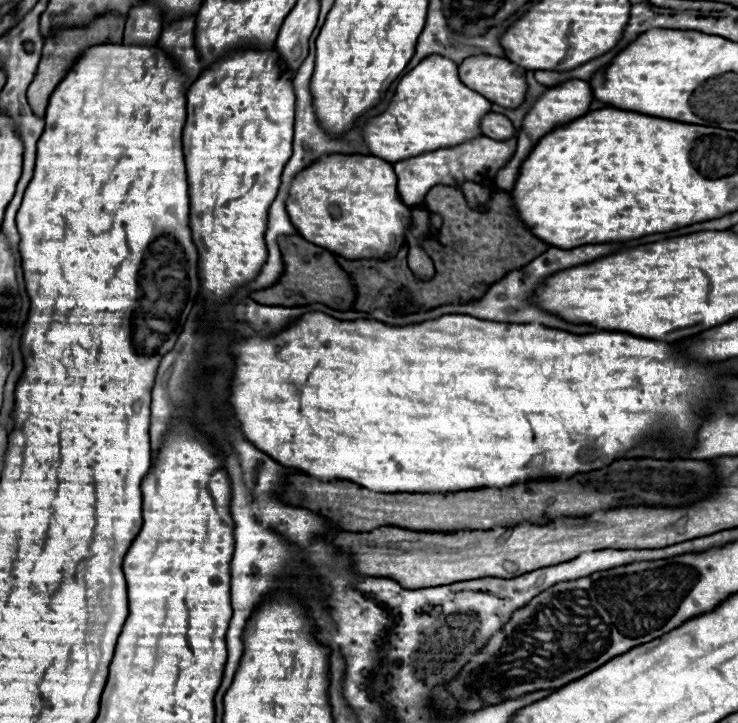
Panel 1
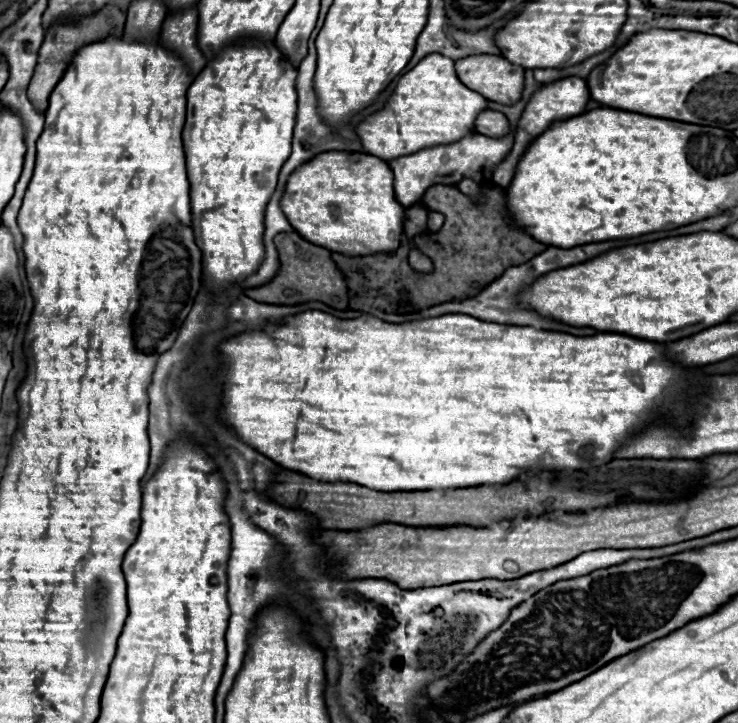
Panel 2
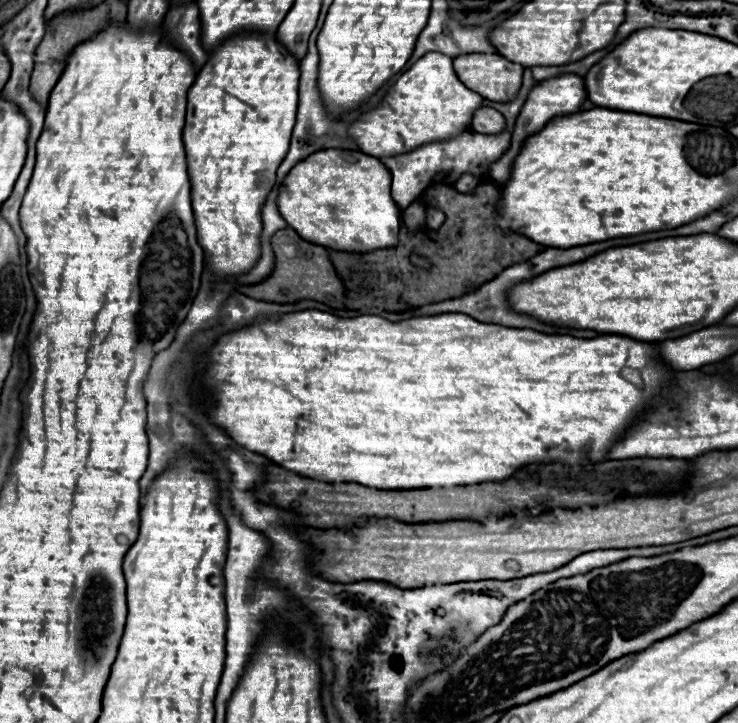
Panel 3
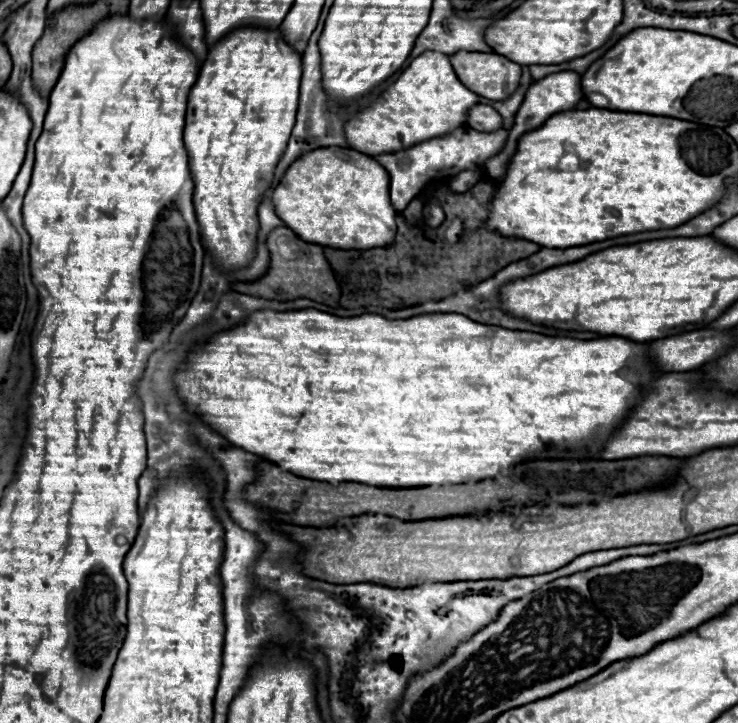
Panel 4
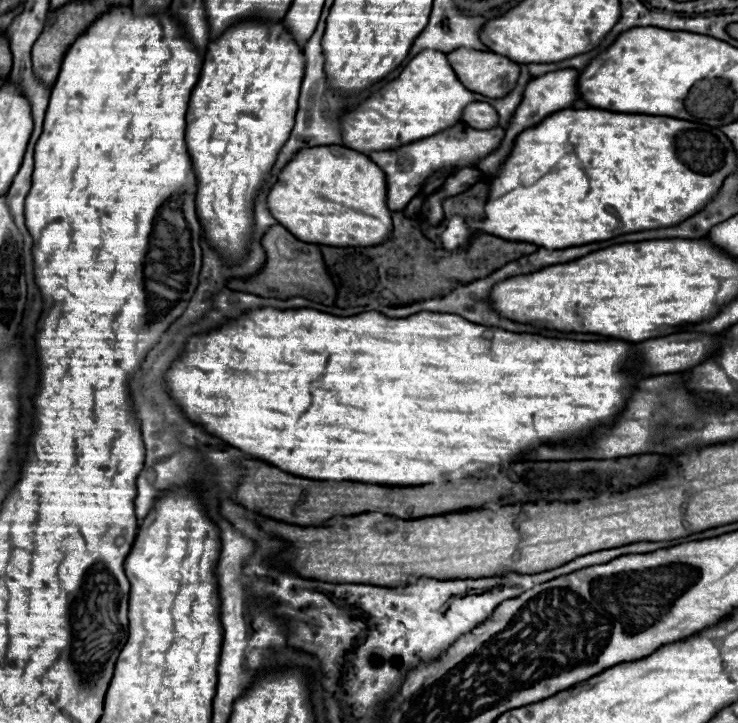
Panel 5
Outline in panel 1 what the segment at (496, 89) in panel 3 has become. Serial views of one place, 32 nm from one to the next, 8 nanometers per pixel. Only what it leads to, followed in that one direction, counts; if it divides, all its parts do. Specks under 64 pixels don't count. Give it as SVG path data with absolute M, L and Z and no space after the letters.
M472 56L458 64L458 72L468 88L504 108L518 108L524 102L526 70L504 58Z

